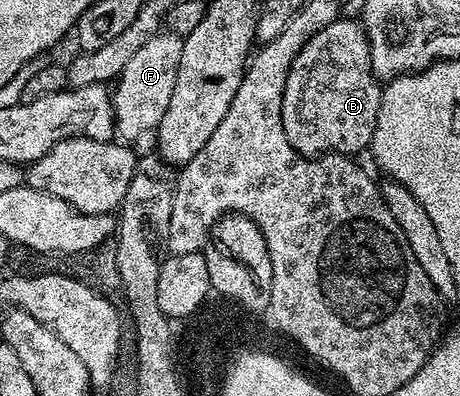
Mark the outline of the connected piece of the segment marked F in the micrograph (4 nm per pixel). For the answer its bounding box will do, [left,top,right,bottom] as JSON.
[112,31,184,143]

